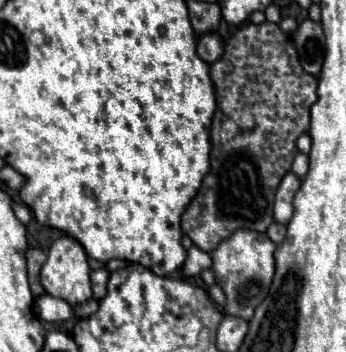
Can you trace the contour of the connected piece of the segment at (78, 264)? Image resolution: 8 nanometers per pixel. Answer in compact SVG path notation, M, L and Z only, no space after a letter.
M72 237L56 239L48 251L48 259L46 259L42 273L40 273L40 281L42 281L42 287L46 289L46 293L52 297L64 299L66 303L70 303L70 307L84 305L92 297L90 267L88 267L86 259L88 257L76 239L72 239Z

